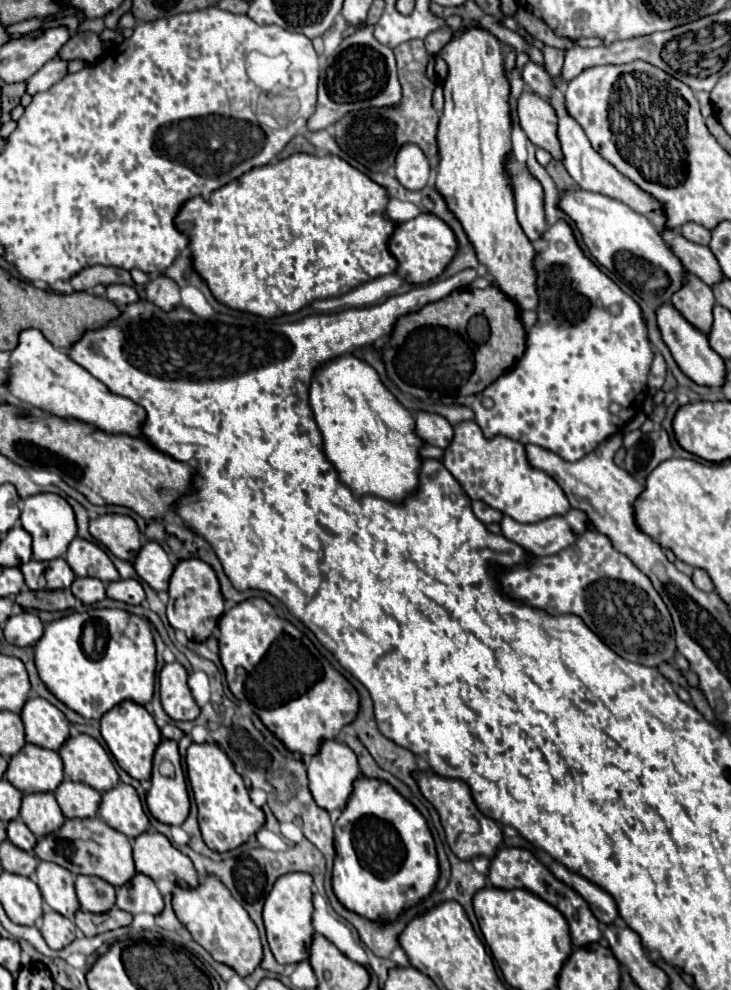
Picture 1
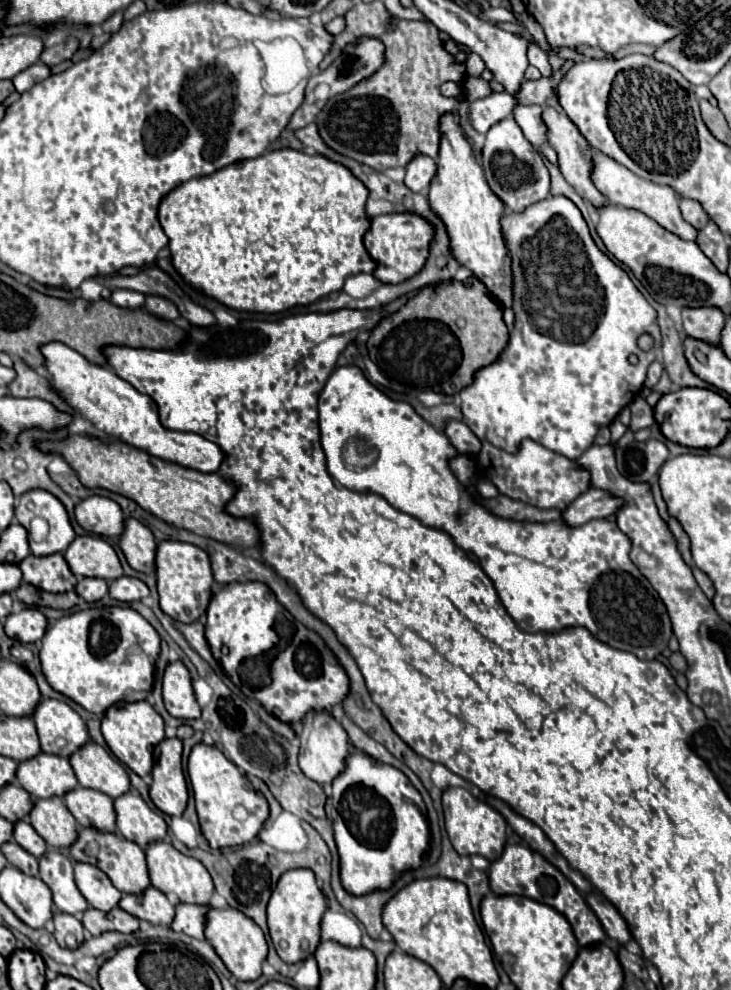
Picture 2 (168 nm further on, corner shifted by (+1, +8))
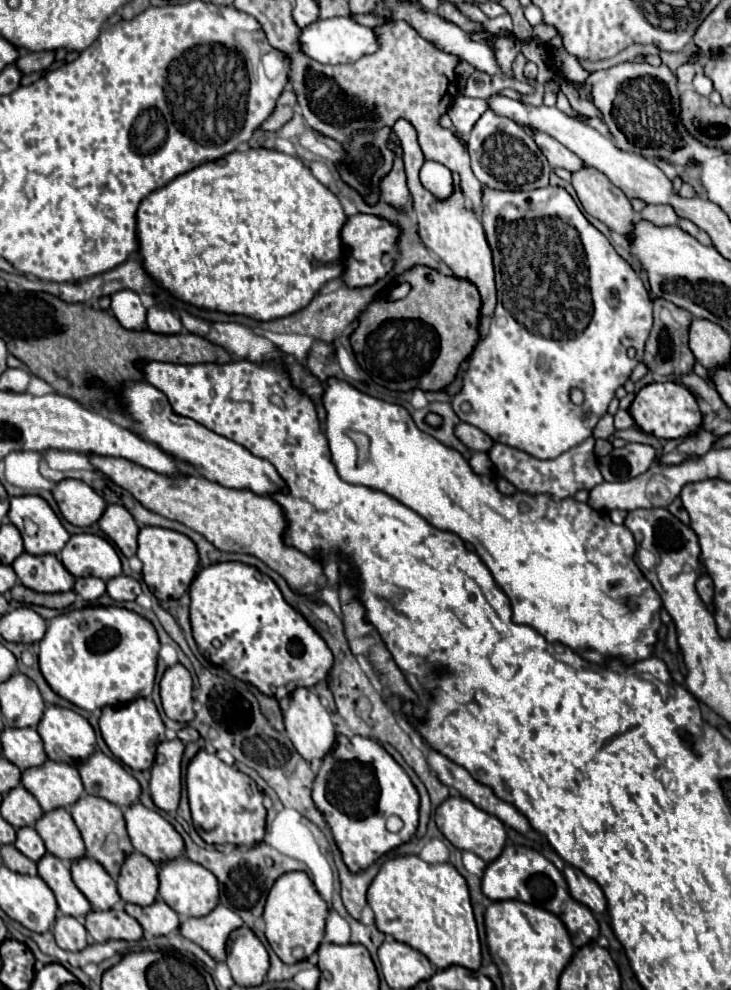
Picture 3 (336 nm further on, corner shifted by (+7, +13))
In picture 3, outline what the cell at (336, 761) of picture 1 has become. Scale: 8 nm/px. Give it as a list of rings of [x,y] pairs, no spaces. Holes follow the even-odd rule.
[[[295,688],[289,698],[289,708],[283,712],[283,722],[289,740],[293,742],[295,750],[307,760],[321,760],[325,752],[333,746],[333,718],[331,712],[319,702],[319,696],[313,694],[309,688]]]

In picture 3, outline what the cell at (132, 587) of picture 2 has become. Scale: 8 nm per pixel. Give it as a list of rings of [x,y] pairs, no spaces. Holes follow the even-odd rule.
[[[121,574],[107,582],[107,594],[117,602],[127,602],[127,600],[135,600],[141,594],[141,586],[137,580]]]

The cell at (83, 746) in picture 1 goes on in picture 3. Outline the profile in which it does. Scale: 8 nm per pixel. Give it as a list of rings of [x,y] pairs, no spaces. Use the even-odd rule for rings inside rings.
[[[95,752],[79,762],[77,770],[89,796],[103,798],[119,808],[129,808],[141,796],[141,784],[117,760],[111,760],[103,752]]]

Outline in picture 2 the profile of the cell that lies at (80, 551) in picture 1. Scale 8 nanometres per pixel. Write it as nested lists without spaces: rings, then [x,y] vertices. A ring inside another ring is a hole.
[[[75,537],[65,551],[65,559],[77,577],[103,577],[111,581],[123,575],[117,553],[101,537]]]

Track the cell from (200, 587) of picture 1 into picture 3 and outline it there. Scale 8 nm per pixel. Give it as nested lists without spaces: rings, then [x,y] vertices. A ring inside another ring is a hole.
[[[143,526],[139,530],[137,558],[143,562],[141,574],[145,584],[159,600],[183,596],[189,590],[189,584],[199,570],[199,554],[195,544],[185,534],[159,526]]]

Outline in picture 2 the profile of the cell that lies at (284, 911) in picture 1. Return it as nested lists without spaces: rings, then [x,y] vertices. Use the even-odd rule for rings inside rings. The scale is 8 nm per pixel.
[[[289,869],[279,877],[267,905],[267,921],[269,921],[269,935],[275,945],[275,951],[285,963],[297,963],[315,951],[315,947],[321,941],[319,921],[325,909],[327,909],[325,897],[317,887],[311,869]],[[303,941],[307,943],[307,949],[303,949]]]

